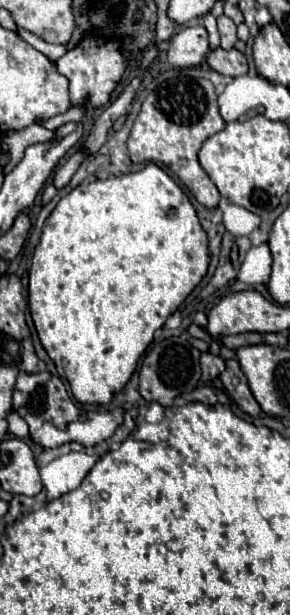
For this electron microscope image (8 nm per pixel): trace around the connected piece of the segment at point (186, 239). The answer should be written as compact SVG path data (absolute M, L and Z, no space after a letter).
M147 164L139 172L123 174L117 178L79 184L77 188L73 188L67 196L63 196L59 200L59 204L55 206L51 216L45 220L41 240L33 251L33 264L29 270L27 301L29 313L35 328L37 328L37 334L39 334L39 340L55 364L59 376L66 378L69 386L71 386L71 392L73 392L77 402L109 404L111 398L123 390L123 386L127 384L131 374L136 371L141 356L145 354L151 344L155 330L159 330L165 324L165 320L181 306L181 302L191 294L191 290L203 280L203 276L207 274L207 266L209 266L207 234L201 228L197 214L195 214L189 198L185 196L185 192L157 164Z

